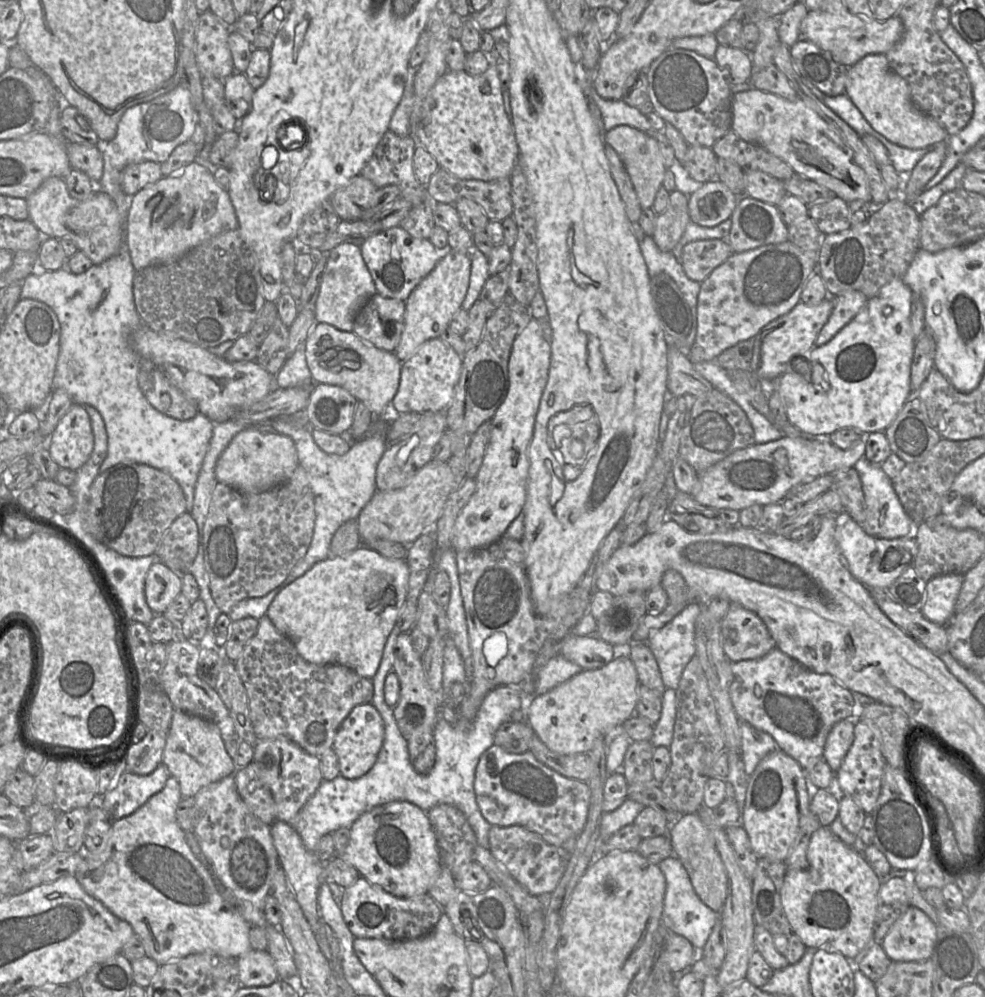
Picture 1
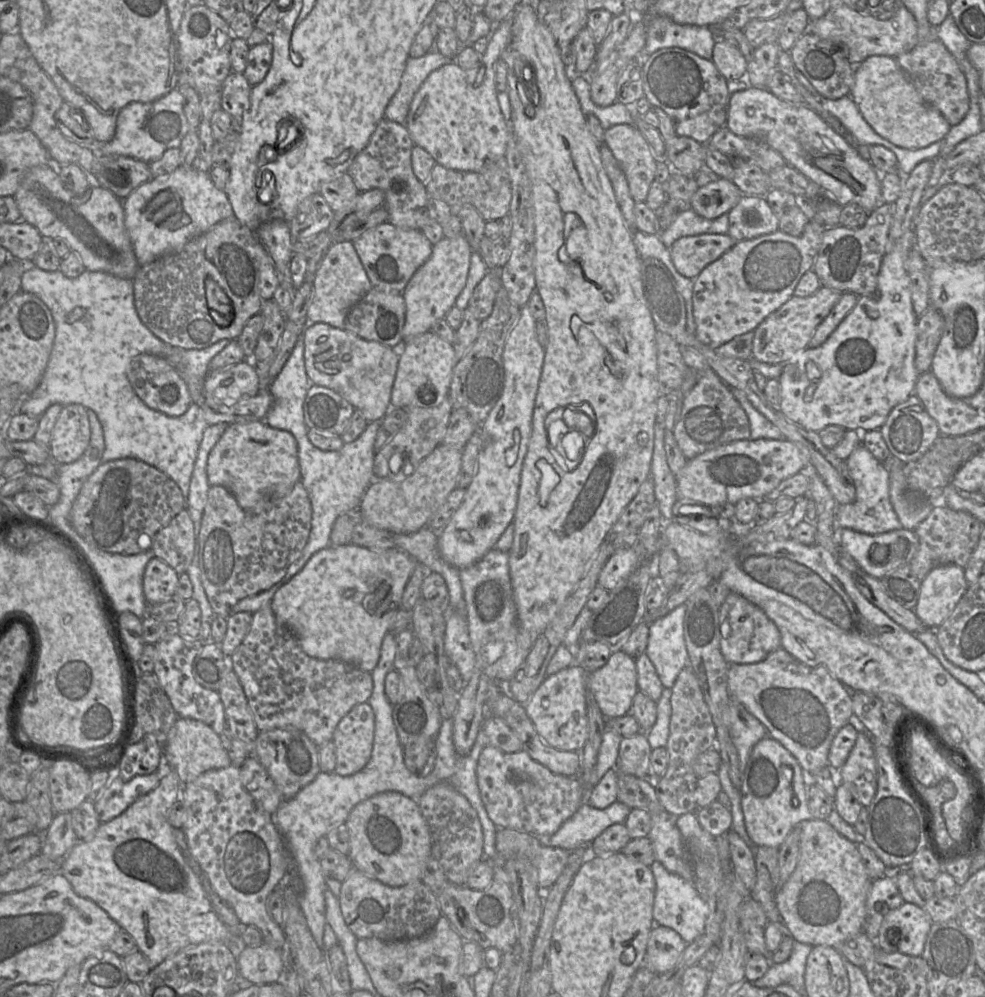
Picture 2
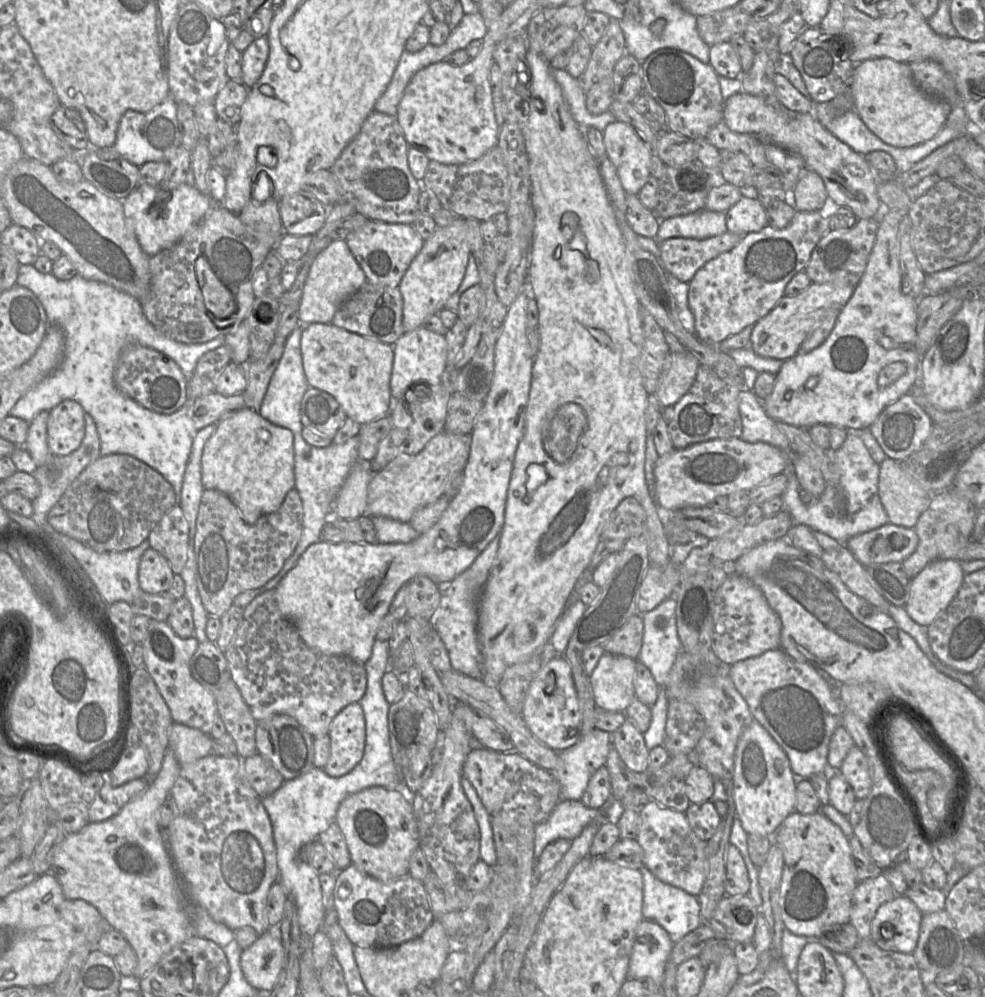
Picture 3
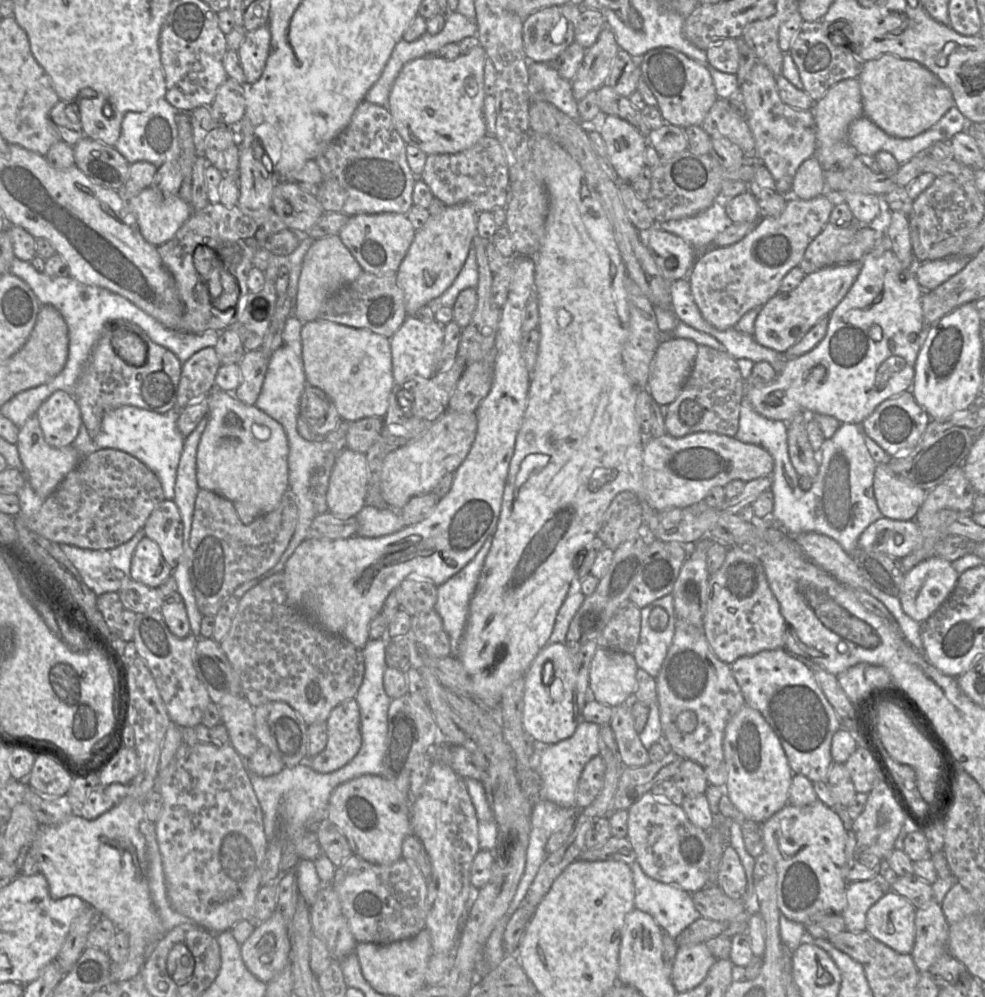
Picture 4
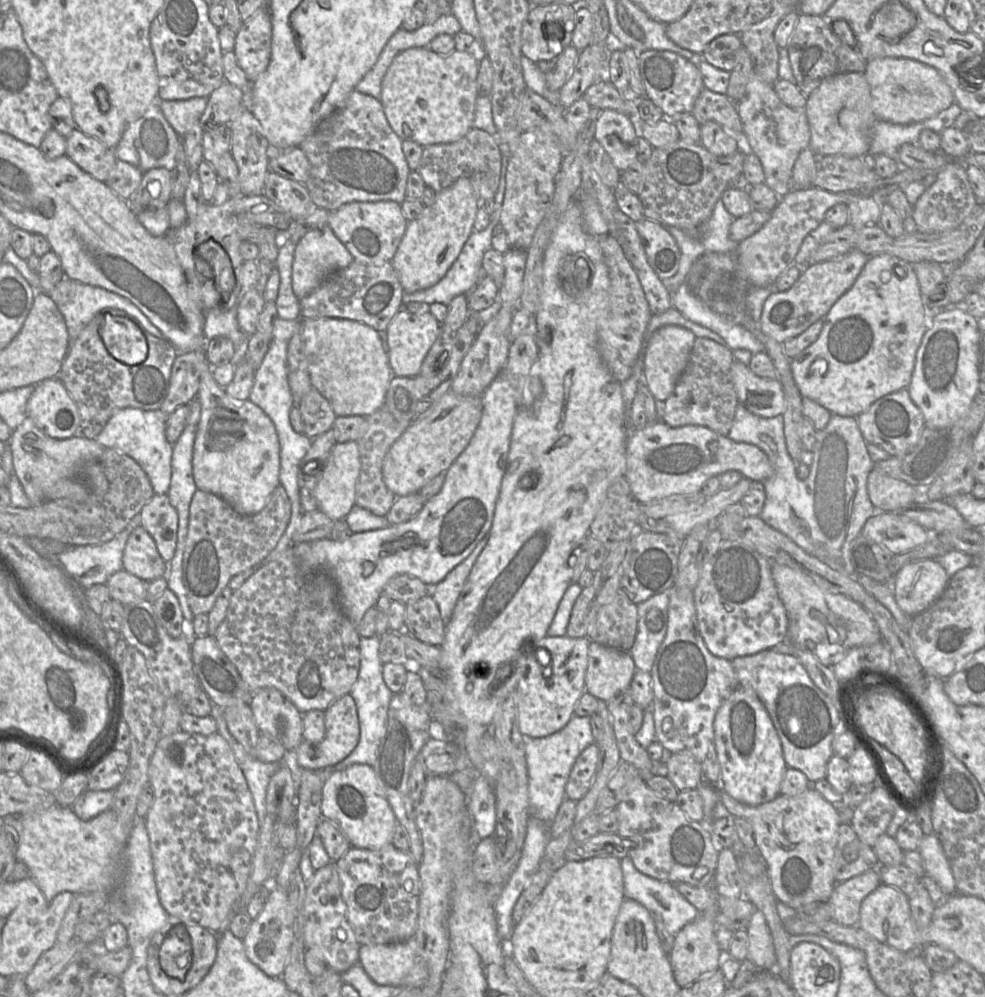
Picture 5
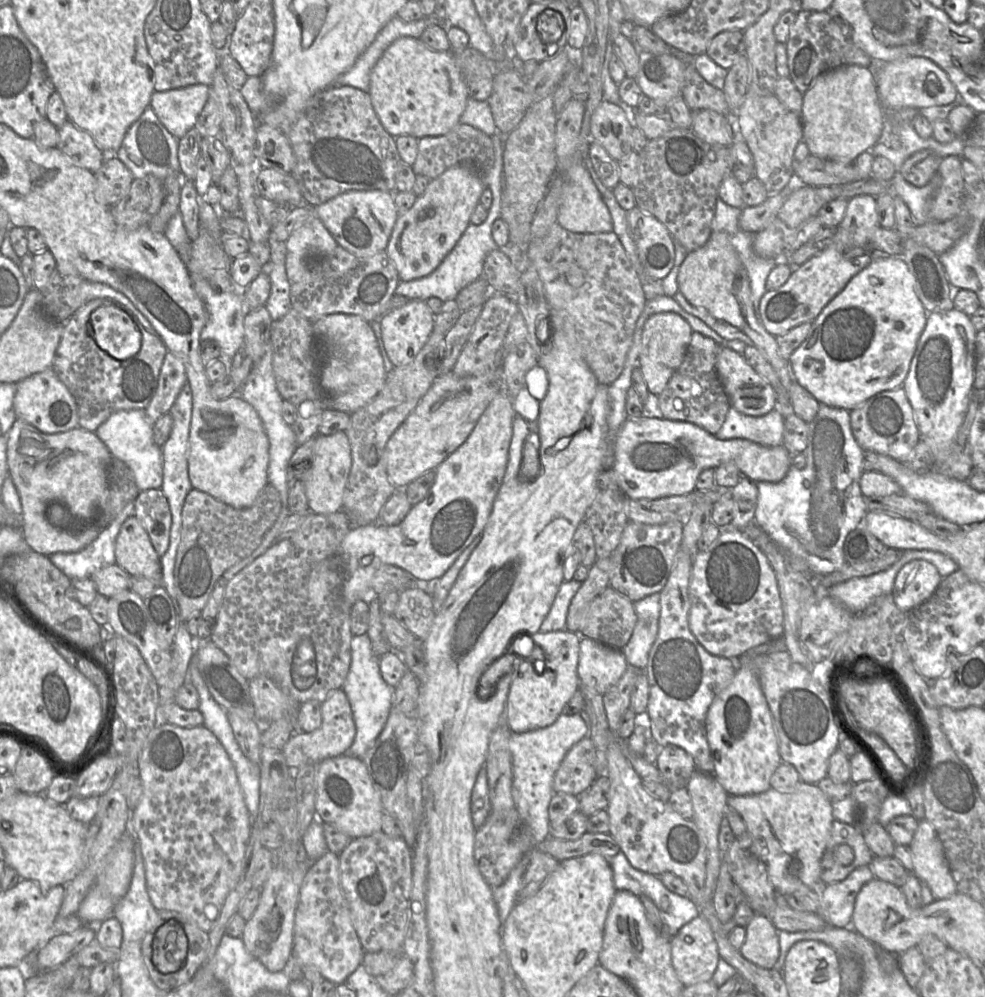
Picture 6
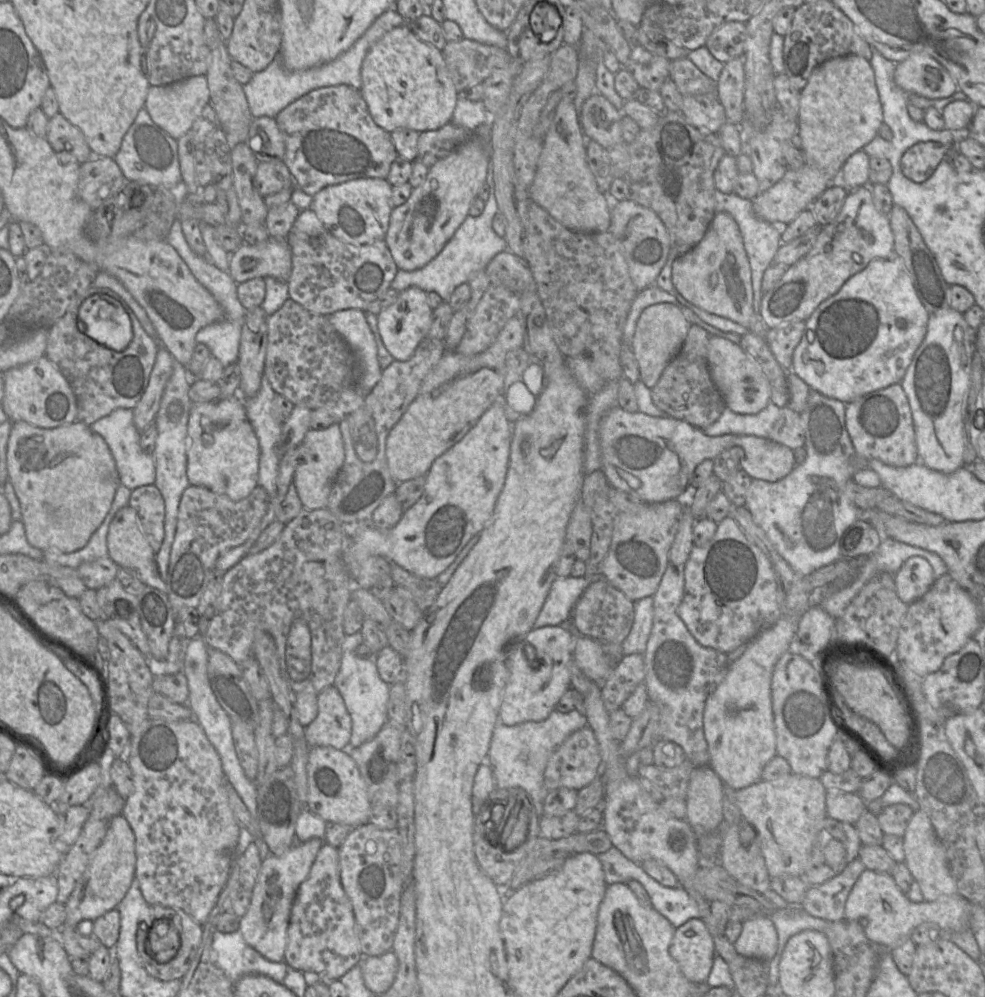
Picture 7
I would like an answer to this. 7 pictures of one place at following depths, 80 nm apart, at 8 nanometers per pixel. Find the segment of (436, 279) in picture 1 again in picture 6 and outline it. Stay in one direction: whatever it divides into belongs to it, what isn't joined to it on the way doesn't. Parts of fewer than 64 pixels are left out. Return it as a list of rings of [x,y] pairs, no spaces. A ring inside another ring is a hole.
[[[454,165],[430,180],[413,206],[399,213],[386,251],[393,261],[400,281],[411,281],[432,273],[454,248],[468,225],[484,190],[479,173],[470,165]]]

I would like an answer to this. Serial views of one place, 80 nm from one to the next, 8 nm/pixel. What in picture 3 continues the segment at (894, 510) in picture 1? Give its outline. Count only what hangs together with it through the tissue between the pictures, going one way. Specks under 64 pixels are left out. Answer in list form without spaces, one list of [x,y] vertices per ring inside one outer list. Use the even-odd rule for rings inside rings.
[[[848,429],[848,434],[842,446],[837,450],[830,451],[830,461],[836,467],[836,481],[827,481],[823,493],[815,499],[813,504],[805,504],[799,495],[800,484],[793,471],[792,457],[783,472],[786,474],[787,485],[780,496],[783,500],[784,509],[793,520],[794,525],[804,524],[819,532],[825,533],[833,539],[845,544],[848,539],[858,534],[871,531],[889,523],[889,518],[881,503],[878,493],[878,481],[880,464],[876,463],[861,439],[862,429]]]

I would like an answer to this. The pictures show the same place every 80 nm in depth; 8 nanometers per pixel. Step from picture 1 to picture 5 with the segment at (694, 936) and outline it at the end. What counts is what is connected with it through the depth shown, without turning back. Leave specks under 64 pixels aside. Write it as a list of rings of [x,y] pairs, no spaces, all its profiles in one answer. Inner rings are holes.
[[[630,857],[620,859],[623,874],[623,892],[627,899],[642,904],[651,914],[659,916],[666,930],[675,936],[686,924],[695,920],[700,912],[683,897],[674,884],[651,878],[636,869]]]

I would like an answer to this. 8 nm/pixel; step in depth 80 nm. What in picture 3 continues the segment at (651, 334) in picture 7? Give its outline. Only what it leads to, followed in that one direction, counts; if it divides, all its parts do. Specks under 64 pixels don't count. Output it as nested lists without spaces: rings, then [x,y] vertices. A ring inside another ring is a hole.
[[[671,352],[655,392],[662,408],[673,407],[690,389],[700,365],[692,353]]]

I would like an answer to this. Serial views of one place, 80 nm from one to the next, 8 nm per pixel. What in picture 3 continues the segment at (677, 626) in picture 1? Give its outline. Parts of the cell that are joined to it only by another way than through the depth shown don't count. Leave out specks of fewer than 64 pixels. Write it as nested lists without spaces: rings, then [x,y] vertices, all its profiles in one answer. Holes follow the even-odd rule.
[[[670,596],[661,602],[653,610],[641,614],[644,631],[642,639],[642,647],[637,657],[651,672],[656,683],[660,687],[664,687],[667,683],[669,672],[682,650],[681,641],[678,636],[676,624],[676,601],[675,598]],[[662,617],[665,619],[665,625],[659,628],[655,625],[657,618]]]

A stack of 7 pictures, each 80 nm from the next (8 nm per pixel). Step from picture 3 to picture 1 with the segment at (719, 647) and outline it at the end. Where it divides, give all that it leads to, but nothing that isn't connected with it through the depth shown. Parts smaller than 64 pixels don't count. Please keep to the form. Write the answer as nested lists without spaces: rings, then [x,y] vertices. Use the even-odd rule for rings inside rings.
[[[730,603],[721,621],[721,644],[731,662],[759,659],[775,648],[763,620],[737,603]]]

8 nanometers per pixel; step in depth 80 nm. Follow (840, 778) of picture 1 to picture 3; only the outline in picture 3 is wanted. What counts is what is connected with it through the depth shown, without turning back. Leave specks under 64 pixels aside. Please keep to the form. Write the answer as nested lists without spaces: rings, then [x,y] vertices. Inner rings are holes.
[[[853,746],[844,759],[839,772],[852,787],[855,797],[864,800],[872,787],[870,766],[864,753]]]

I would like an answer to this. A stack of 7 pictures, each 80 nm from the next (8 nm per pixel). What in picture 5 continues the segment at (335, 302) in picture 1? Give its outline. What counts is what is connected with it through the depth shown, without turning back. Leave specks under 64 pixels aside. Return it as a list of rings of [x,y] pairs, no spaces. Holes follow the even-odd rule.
[[[330,226],[305,233],[295,248],[292,264],[292,287],[298,300],[317,288],[329,275],[346,268],[354,257],[332,231]]]

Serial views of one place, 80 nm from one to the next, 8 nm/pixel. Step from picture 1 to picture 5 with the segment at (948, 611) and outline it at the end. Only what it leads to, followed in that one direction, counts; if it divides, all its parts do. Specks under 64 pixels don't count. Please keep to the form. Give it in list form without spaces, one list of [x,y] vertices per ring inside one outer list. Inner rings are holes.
[[[936,559],[910,562],[895,575],[895,600],[904,613],[915,616],[942,594],[949,579]]]

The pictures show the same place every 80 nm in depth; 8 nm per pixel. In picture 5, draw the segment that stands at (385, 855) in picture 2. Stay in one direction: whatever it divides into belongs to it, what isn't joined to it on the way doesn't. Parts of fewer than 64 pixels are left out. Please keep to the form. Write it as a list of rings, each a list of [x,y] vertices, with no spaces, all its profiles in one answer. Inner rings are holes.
[[[353,764],[333,773],[324,782],[321,813],[322,818],[331,821],[346,836],[351,846],[369,850],[379,850],[392,843],[398,822],[374,769],[367,764]]]

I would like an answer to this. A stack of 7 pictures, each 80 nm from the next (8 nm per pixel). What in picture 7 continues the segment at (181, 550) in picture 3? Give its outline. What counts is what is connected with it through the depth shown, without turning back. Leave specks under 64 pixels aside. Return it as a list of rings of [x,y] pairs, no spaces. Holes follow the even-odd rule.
[[[154,484],[138,487],[131,491],[129,506],[135,510],[146,539],[157,553],[165,536],[165,504],[161,492]]]

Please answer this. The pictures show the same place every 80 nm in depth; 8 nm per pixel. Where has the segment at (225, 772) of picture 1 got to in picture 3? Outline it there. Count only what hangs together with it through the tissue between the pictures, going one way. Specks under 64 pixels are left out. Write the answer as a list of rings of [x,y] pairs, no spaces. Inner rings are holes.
[[[174,723],[169,734],[169,748],[180,765],[214,754],[212,737],[199,729]]]

